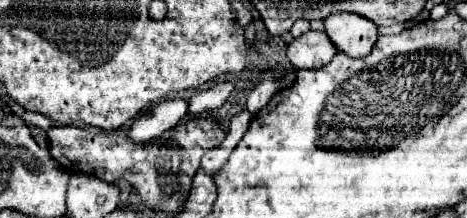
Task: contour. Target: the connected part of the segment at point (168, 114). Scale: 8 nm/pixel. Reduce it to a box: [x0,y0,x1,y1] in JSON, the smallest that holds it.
[129,98,187,144]

